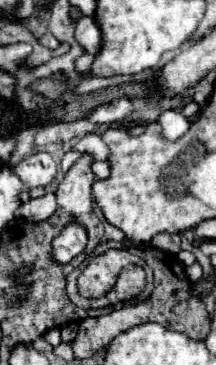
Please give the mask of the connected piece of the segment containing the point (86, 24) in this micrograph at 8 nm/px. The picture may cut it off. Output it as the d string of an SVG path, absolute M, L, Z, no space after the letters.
M80 17L76 23L76 41L92 55L100 51L102 45L102 31L94 17Z

